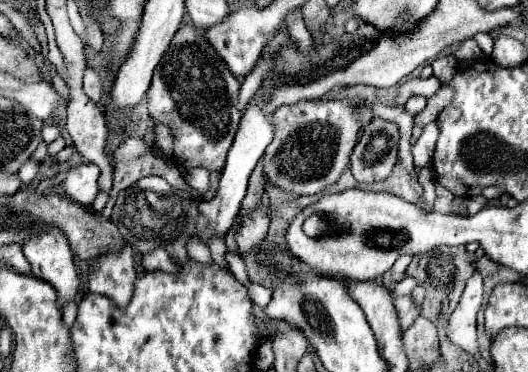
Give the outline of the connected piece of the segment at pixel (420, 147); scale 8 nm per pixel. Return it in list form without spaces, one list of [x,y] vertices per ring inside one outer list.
[[[431,122],[423,128],[421,136],[417,138],[415,146],[413,146],[413,156],[415,156],[415,166],[419,168],[425,168],[431,164],[431,158],[433,158],[433,150],[435,150],[435,142],[437,142],[437,136],[439,136],[439,128],[437,128],[437,122]]]

